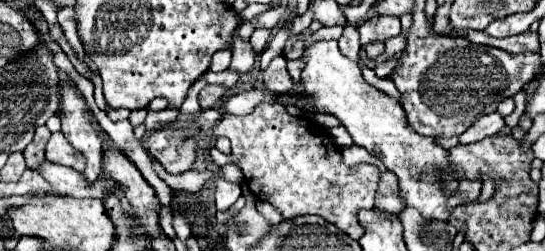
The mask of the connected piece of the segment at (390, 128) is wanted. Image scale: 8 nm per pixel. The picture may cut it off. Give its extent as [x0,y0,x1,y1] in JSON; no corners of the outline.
[301,35,481,221]

